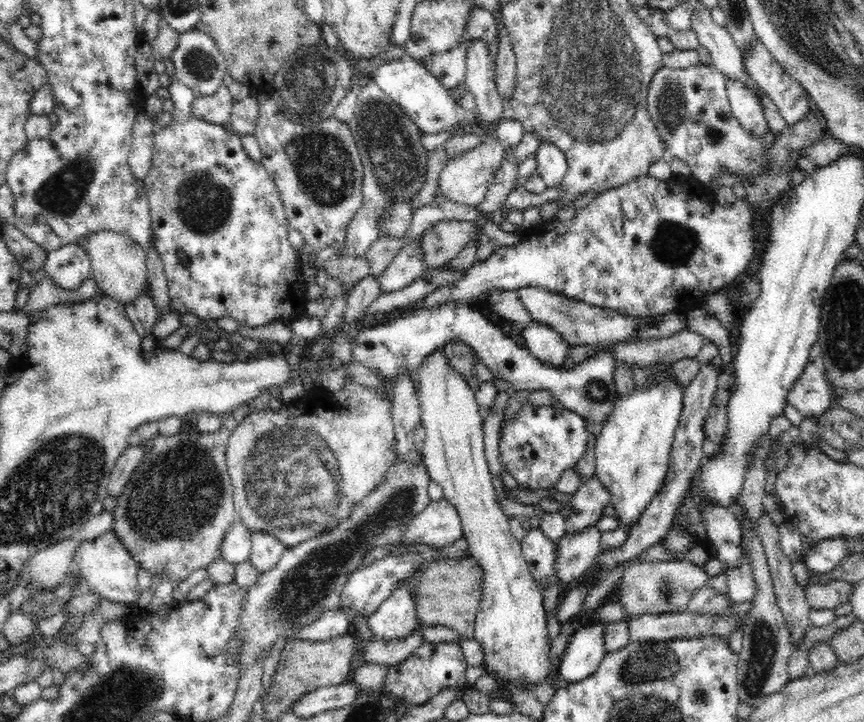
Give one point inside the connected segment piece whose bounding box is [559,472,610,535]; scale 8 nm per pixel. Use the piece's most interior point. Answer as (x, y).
(585, 508)

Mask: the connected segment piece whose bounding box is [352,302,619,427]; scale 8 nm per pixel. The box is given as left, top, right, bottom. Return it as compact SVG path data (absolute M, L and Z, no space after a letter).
M450 302L430 310L409 310L408 307L398 311L396 316L390 314L387 322L354 330L352 340L353 360L378 372L388 381L404 372L418 370L428 354L457 340L471 346L479 362L489 368L495 378L510 384L511 392L548 390L553 400L562 403L563 409L576 412L597 426L605 424L619 398L615 390L615 360L611 350L576 363L573 368L546 366L522 346L518 337L505 333L501 324L488 320L477 307Z

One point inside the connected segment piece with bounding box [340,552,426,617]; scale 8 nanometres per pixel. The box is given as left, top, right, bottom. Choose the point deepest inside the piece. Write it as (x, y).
(370, 585)

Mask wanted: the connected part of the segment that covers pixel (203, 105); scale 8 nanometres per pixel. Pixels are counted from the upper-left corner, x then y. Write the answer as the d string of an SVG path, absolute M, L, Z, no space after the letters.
M222 85L212 96L195 97L191 104L192 114L204 121L228 125L232 110L232 93Z

